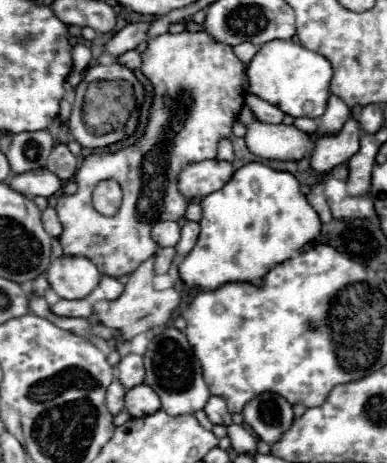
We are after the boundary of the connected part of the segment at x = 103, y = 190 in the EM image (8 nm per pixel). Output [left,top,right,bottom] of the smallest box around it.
[92,180,122,216]

